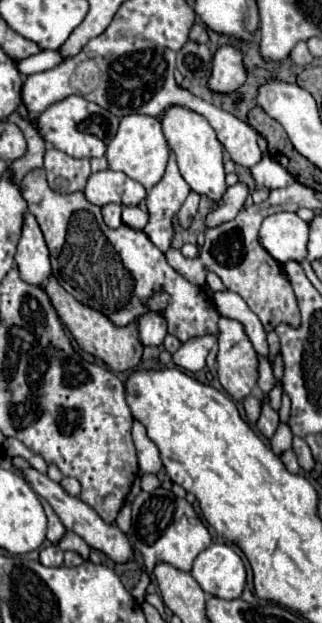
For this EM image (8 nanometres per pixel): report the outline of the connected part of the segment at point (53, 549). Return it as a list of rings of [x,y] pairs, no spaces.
[[[50,545],[40,551],[40,563],[46,567],[60,567],[62,559],[64,559],[64,553],[60,551],[58,545]]]

